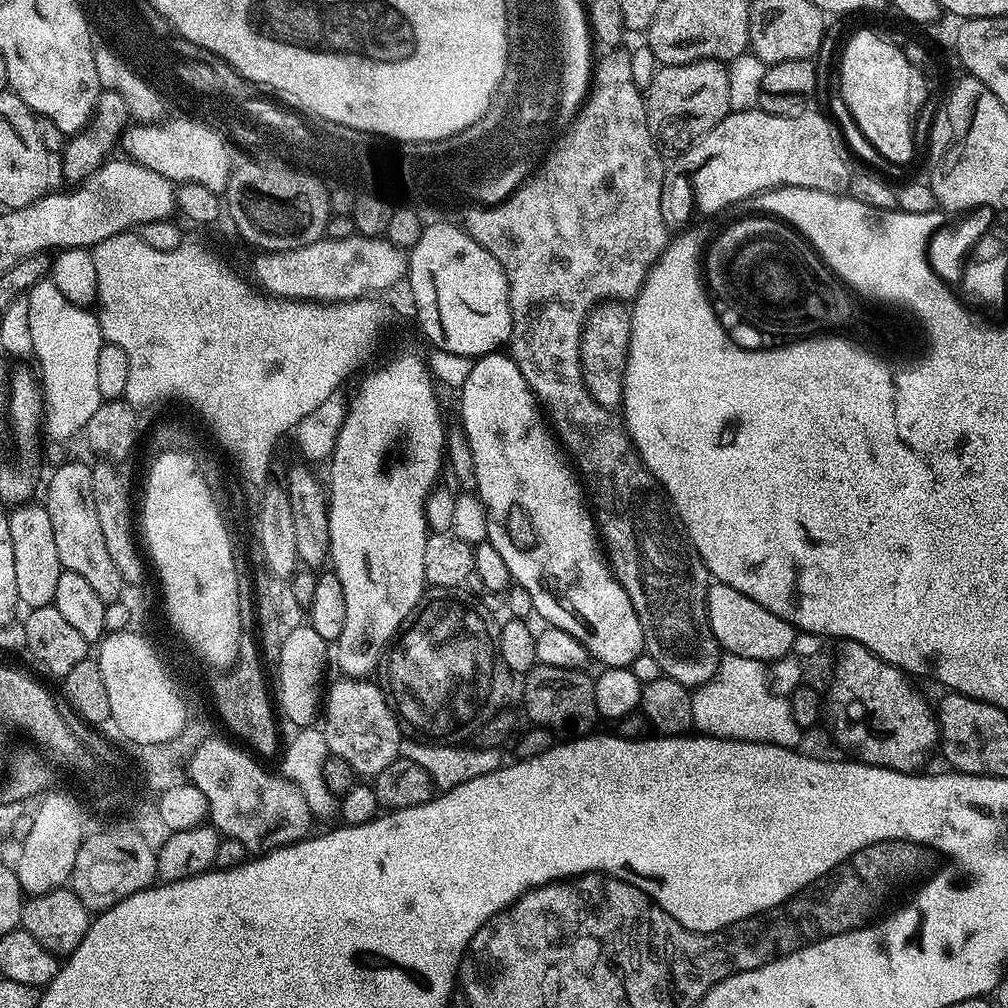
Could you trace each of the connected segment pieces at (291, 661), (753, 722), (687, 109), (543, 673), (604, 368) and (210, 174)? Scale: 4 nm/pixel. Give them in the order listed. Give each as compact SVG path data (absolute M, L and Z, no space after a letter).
M297 624L289 633L284 635L276 665L280 682L278 706L283 719L285 716L292 724L291 727L302 729L313 727L317 723L322 706L322 683L318 680L318 674L326 674L327 654L329 657L328 642L319 637L318 632L309 624Z
M721 655L714 678L692 692L692 705L697 733L723 740L745 740L783 748L801 747L802 730L798 722L794 722L794 714L790 714L787 699L772 692L768 668L754 658Z
M701 62L670 64L659 70L652 85L646 88L648 126L665 149L668 147L673 154L687 152L732 111L727 67L720 62Z
M540 664L527 673L524 684L524 708L533 725L551 728L553 733L568 732L569 737L575 738L591 733L598 724L596 707L594 706L593 677L587 676L587 671L575 668L562 670L554 666Z
M601 302L596 305L580 339L580 361L584 366L586 390L603 408L616 410L624 402L624 370L628 367L628 347L632 337L632 317L620 302Z
M183 121L136 122L123 129L123 140L124 148L128 151L125 152L127 159L146 166L146 170L154 170L154 174L162 174L162 178L172 181L173 185L197 184L206 186L206 190L211 190L220 188L220 185L224 184L224 176L227 172L224 149L221 148L216 136L197 124Z

